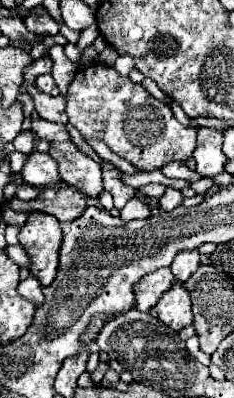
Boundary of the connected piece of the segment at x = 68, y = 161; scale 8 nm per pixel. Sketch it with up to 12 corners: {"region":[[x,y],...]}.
{"region":[[71,140],[51,142],[49,154],[69,186],[97,198],[99,162]]}

